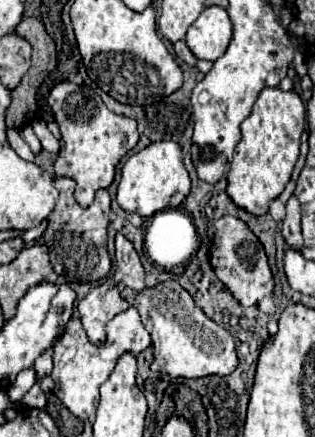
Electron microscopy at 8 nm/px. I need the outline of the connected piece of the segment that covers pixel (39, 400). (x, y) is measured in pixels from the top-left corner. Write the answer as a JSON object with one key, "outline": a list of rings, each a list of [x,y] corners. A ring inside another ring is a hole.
{"outline":[[[36,382],[20,400],[22,408],[44,408],[46,406],[46,394],[42,392],[40,384]]]}

